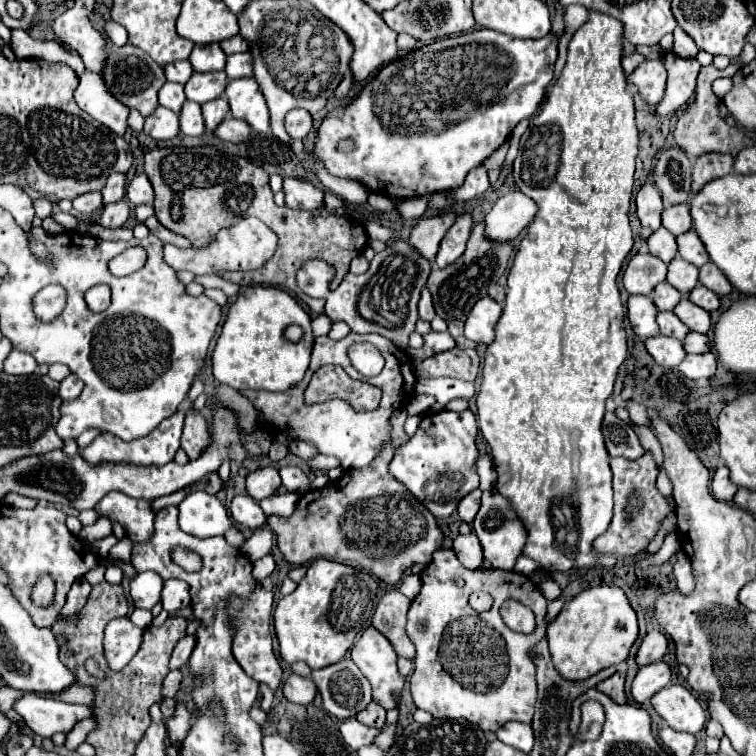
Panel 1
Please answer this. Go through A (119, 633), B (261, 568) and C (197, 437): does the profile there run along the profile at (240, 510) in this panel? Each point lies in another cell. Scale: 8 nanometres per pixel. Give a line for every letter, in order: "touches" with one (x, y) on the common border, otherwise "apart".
A: apart
B: apart
C: apart

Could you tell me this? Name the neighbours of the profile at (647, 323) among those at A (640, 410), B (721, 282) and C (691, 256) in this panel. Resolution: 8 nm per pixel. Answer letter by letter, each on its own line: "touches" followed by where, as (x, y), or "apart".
A: apart
B: apart
C: apart

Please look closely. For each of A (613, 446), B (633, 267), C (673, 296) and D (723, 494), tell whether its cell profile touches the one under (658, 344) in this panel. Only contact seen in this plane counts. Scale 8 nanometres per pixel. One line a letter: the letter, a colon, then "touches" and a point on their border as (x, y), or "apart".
A: apart
B: apart
C: apart
D: apart

